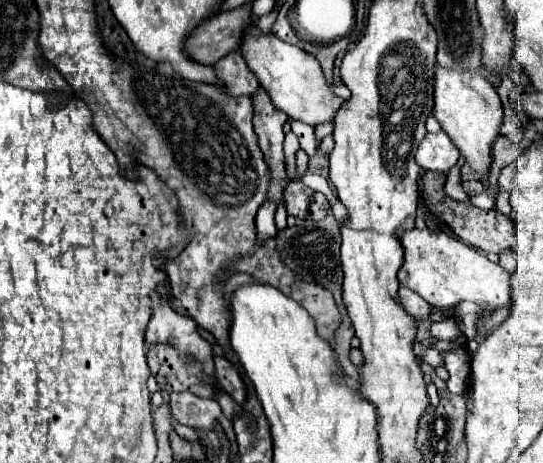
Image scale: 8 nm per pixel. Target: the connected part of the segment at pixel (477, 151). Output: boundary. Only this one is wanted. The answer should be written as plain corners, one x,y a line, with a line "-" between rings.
435,68
435,108
433,116
441,124
443,132
453,140
459,148
463,160
475,174
483,174
485,180
491,172
493,162
493,142
499,136
503,124
503,106
495,86
481,74
481,70
451,70
451,68

